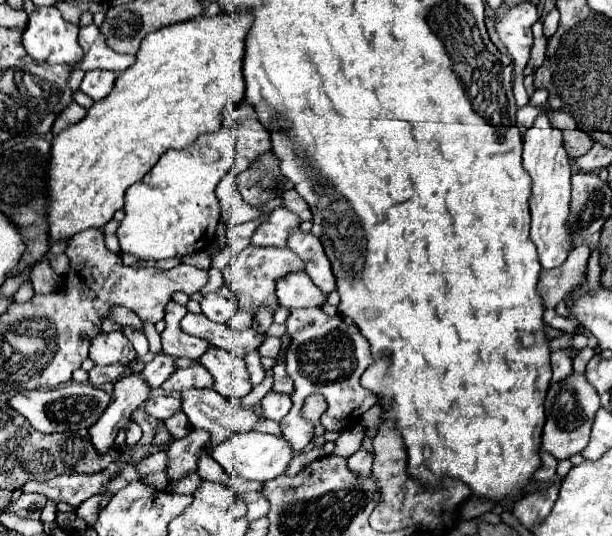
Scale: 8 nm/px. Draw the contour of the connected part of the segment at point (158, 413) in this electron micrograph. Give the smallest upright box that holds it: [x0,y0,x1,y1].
[144,395,180,419]

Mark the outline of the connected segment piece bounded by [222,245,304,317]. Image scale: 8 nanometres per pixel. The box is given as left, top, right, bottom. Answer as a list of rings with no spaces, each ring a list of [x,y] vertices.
[[[248,245],[244,251],[240,251],[232,257],[232,261],[226,265],[226,269],[222,273],[224,273],[226,285],[230,287],[232,295],[236,297],[236,307],[254,317],[260,307],[266,307],[270,313],[276,311],[276,307],[278,307],[276,281],[290,275],[290,273],[296,273],[296,271],[304,271],[304,263],[288,247],[254,247],[254,245]]]

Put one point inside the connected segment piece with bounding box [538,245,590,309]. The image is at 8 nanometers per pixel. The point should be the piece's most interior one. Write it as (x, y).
(554, 285)

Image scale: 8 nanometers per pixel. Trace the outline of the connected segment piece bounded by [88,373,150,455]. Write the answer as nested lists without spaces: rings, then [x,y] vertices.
[[[130,373],[120,379],[114,387],[114,401],[104,411],[104,415],[88,429],[90,441],[98,455],[106,455],[112,449],[112,443],[120,429],[124,429],[130,421],[134,409],[138,409],[150,395],[150,387],[138,379],[138,373]]]

